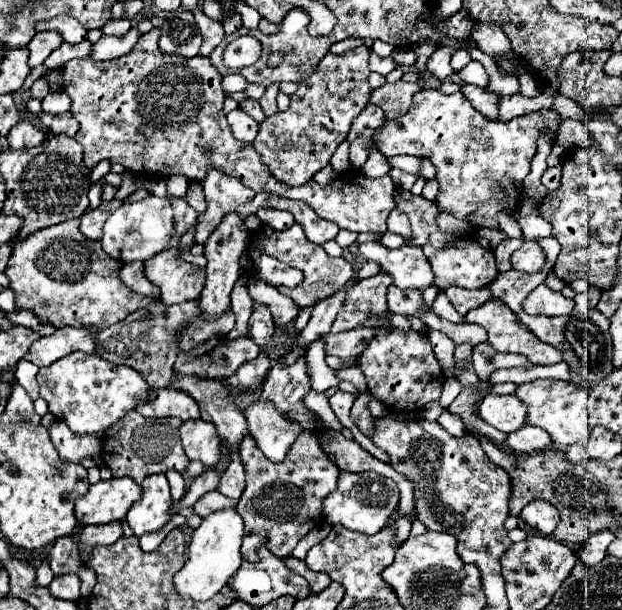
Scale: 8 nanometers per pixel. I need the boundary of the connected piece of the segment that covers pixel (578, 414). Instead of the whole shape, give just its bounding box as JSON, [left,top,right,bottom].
[516,379,590,447]

